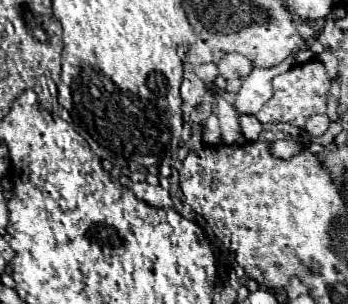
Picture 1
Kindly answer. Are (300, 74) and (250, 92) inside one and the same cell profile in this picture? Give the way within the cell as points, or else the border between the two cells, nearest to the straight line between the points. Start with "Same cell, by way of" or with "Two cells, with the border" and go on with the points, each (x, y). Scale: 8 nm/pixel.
Two cells, with the border (255, 116), (273, 96), (272, 80), (277, 75), (285, 74), (296, 64)

